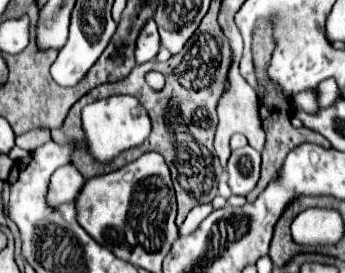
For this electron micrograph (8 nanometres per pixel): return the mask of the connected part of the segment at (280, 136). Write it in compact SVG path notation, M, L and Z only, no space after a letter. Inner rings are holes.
M271 93L267 99L261 99L261 111L263 111L263 125L265 125L265 133L267 133L267 145L265 145L265 149L263 149L261 177L259 177L255 189L247 195L247 201L253 201L253 199L267 187L267 183L277 175L279 167L283 165L285 155L287 155L291 149L295 149L297 145L301 145L301 143L317 143L317 145L329 147L329 141L327 141L325 137L321 137L319 133L309 131L309 129L295 129L295 127L289 123L289 99L287 99L287 97Z

